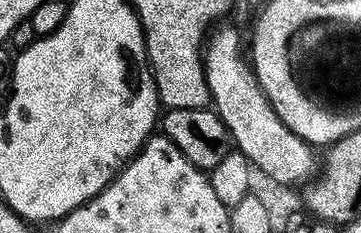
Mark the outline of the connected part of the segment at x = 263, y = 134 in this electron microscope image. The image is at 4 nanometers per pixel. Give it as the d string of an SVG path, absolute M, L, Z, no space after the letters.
M217 27L211 33L204 52L204 73L208 79L210 100L214 105L216 115L228 127L228 135L234 141L235 147L243 152L251 163L261 167L278 182L291 186L299 185L311 175L310 168L316 158L315 154L312 153L311 147L313 145L309 141L303 140L298 134L291 132L282 122L282 118L278 118L278 114L272 108L272 104L260 88L260 83L256 80L256 73L250 70L249 61L245 57L244 60L240 57L239 34L232 28L219 28Z

